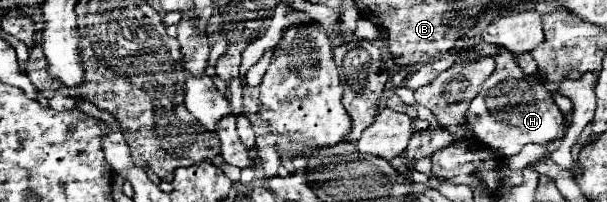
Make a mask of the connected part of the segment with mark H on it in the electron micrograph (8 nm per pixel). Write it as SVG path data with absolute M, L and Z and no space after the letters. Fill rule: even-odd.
M499 47L495 61L497 67L493 75L485 81L477 99L471 101L465 127L469 127L483 145L505 155L505 158L517 155L528 143L547 145L561 139L567 131L567 121L545 85L535 75L525 75L517 65L515 55L507 49Z

